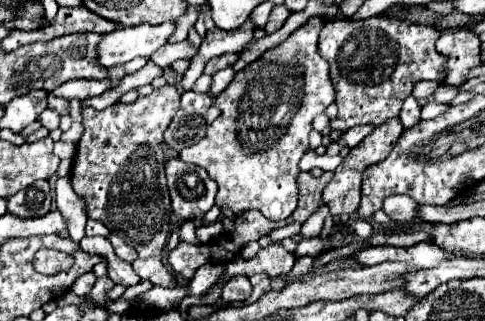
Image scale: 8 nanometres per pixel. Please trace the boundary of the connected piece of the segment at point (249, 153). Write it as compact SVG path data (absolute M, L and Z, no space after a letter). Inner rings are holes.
M310 17L308 23L296 29L284 43L268 49L258 61L236 73L228 89L214 97L214 103L222 111L222 115L208 127L206 137L200 143L180 151L182 161L202 167L218 183L216 205L220 209L228 207L234 215L248 209L258 209L272 221L286 219L296 209L296 177L300 175L298 163L310 149L308 135L312 131L312 121L316 115L326 113L326 109L336 99L334 87L330 85L328 63L320 57L316 47L322 27L324 21L320 17Z

